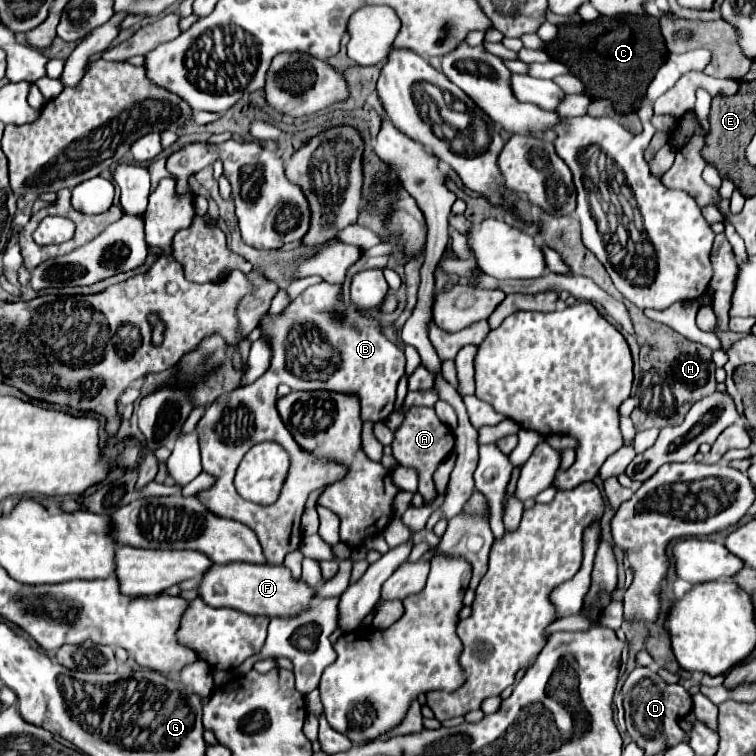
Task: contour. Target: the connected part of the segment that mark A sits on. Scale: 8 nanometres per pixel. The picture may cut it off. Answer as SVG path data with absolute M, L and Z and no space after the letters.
M412 408L406 414L402 426L394 434L392 450L394 450L394 458L400 466L414 468L418 472L418 492L422 494L424 502L436 500L438 492L436 492L436 484L432 480L432 474L454 450L454 434L446 424L442 424L438 420L438 416L434 414L434 408Z

